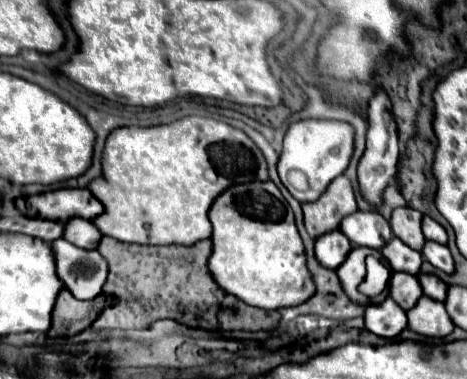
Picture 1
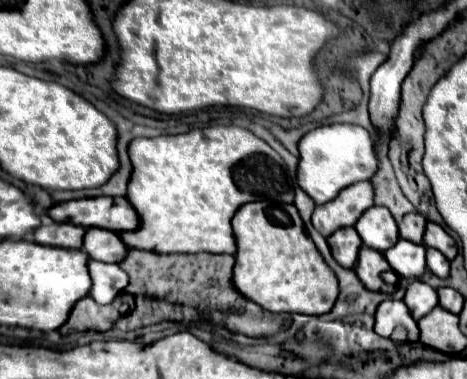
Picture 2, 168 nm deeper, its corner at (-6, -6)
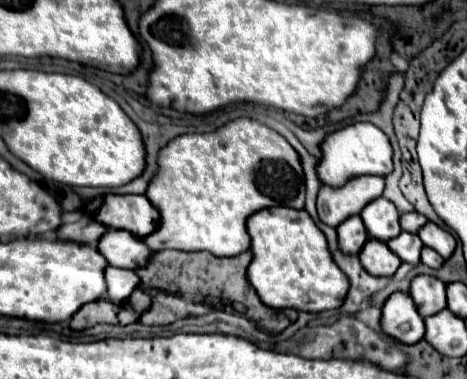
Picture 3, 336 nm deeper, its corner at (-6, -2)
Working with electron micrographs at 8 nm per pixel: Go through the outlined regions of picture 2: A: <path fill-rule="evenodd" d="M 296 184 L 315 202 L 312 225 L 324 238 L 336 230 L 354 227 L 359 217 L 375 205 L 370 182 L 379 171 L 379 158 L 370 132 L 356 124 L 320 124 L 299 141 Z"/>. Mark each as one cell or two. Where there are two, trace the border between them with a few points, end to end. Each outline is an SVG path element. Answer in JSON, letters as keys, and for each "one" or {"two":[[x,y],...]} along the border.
{"A":{"two":[[369,181],[361,180],[351,183],[328,201],[316,205]]}}

